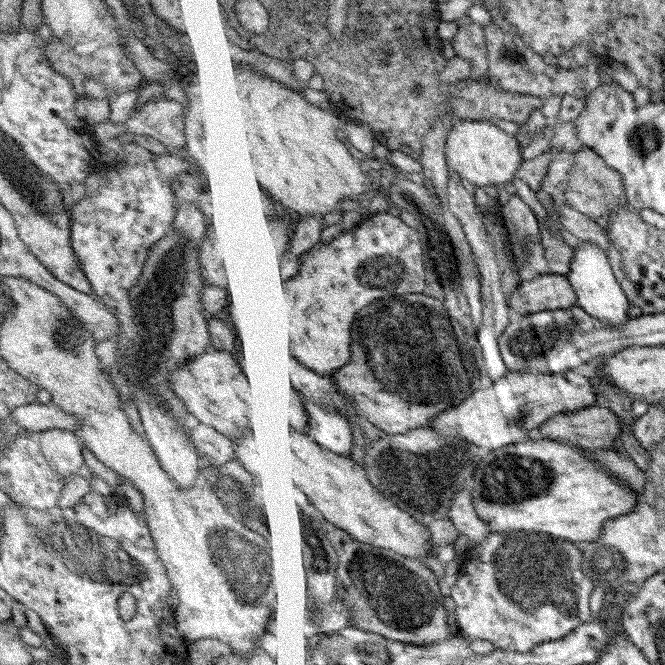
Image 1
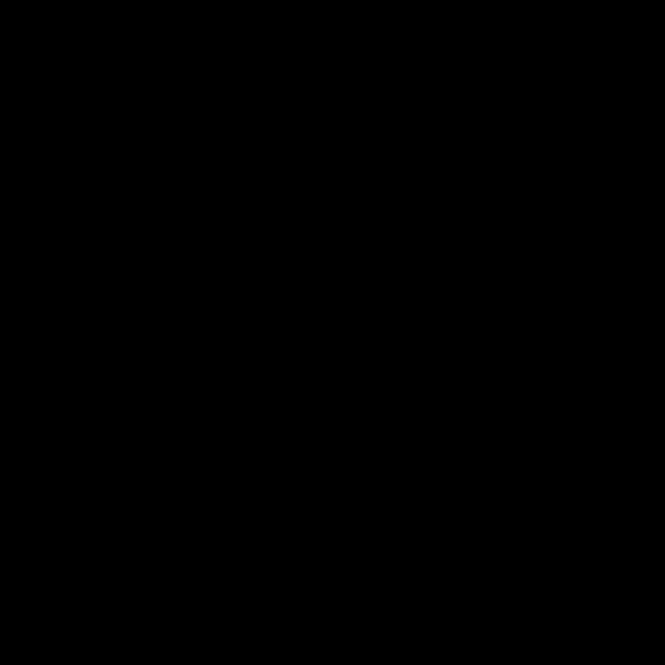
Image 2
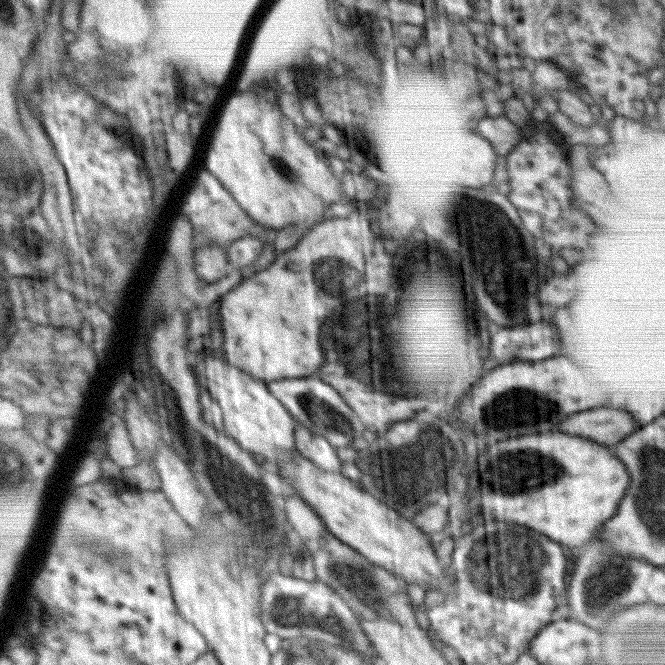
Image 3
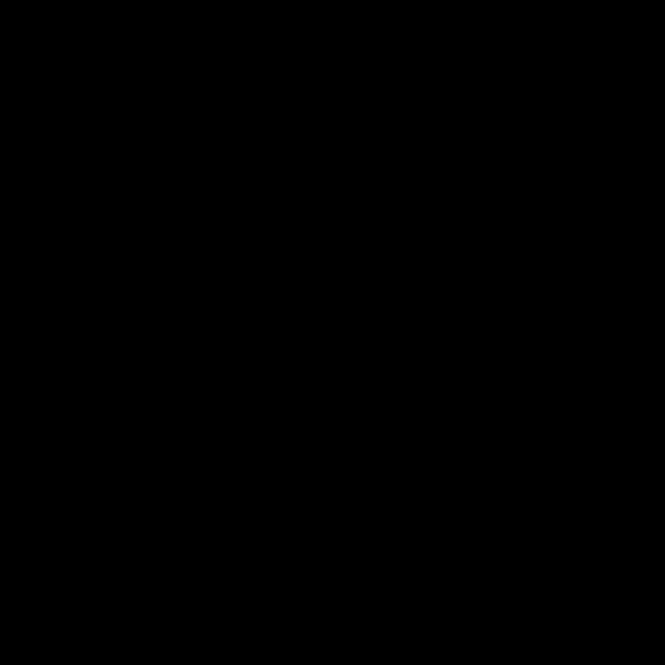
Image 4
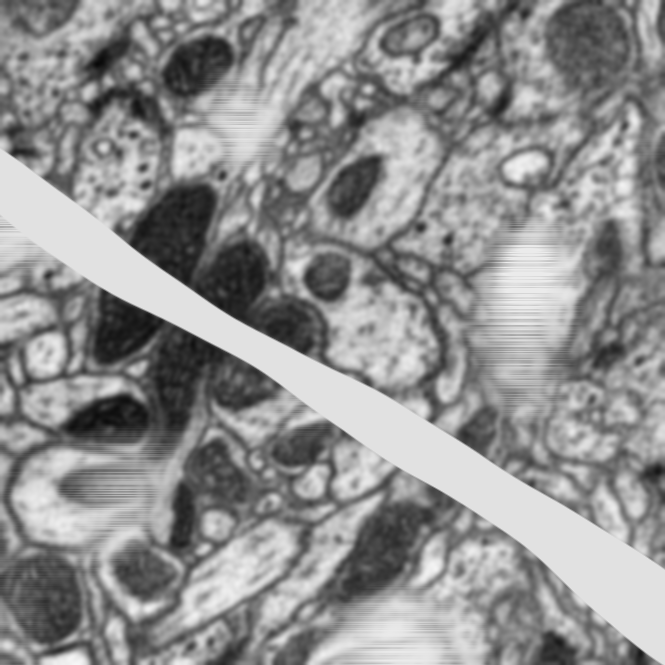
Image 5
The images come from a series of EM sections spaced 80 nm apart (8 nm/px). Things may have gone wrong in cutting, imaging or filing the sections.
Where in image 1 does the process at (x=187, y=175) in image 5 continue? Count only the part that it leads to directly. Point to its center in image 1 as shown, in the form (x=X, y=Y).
(x=487, y=157)

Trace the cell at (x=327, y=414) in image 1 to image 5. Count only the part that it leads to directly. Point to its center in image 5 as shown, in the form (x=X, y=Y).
(x=311, y=486)

